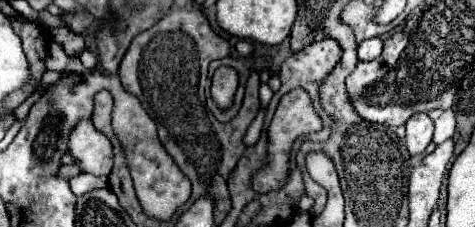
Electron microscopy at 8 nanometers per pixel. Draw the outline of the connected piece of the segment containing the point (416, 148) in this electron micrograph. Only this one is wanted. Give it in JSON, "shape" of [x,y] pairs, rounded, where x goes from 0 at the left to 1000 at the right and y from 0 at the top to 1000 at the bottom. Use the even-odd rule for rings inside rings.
{"shape":[[[872,502],[855,537],[855,652],[863,687],[888,678],[897,661],[897,643],[909,626],[909,581],[914,546],[901,502]]]}

